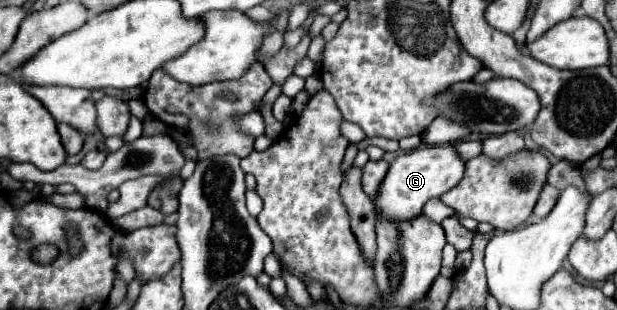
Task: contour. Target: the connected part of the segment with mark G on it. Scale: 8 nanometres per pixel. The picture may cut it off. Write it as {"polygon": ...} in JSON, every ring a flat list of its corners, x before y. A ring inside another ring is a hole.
{"polygon":[[430,145,430,147,418,147,406,153,400,153,392,163,382,179,376,197,372,199,376,213,384,221,410,221,422,213,422,207,426,201,440,197,464,175,464,161,458,157,456,149,452,145]]}

